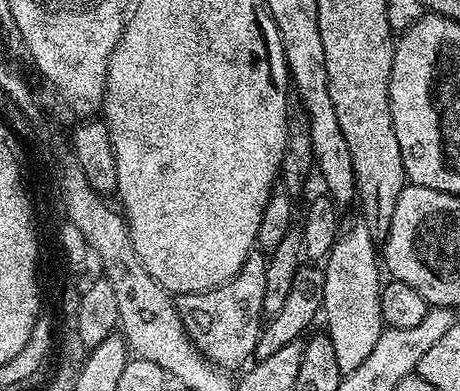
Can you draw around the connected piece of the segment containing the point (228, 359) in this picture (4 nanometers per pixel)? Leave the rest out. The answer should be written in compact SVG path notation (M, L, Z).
M254 249L243 261L239 273L235 273L235 277L227 282L220 283L210 291L176 296L175 306L181 324L185 326L189 340L197 346L197 352L219 368L244 368L254 358L257 339L261 336L266 286L267 259L260 250Z

